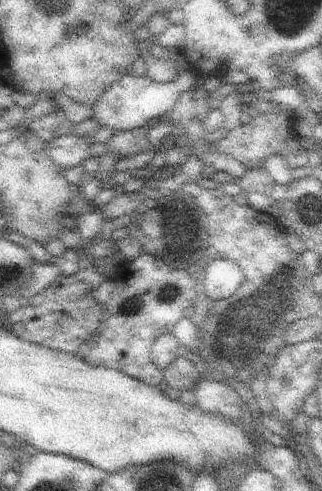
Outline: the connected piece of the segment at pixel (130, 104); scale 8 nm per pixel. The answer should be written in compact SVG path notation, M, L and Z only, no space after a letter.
M126 73L122 79L112 83L100 99L94 105L92 119L98 123L98 127L106 127L114 133L118 131L130 131L130 129L146 129L146 123L152 119L158 119L160 115L176 109L180 103L180 97L186 95L188 83L186 77L180 77L176 83L158 83L144 77L134 77L132 73Z

